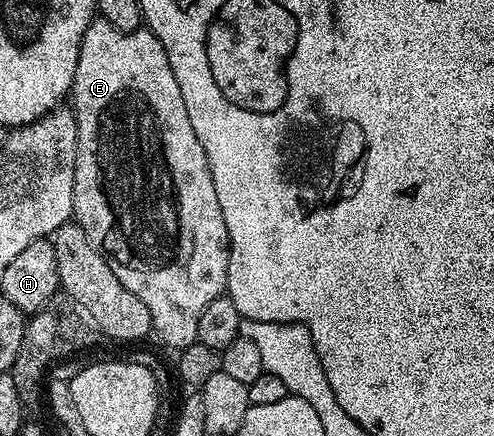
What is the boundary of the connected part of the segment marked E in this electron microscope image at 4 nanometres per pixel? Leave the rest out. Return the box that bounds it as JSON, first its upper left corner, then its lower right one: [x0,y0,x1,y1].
[71,17,229,349]

